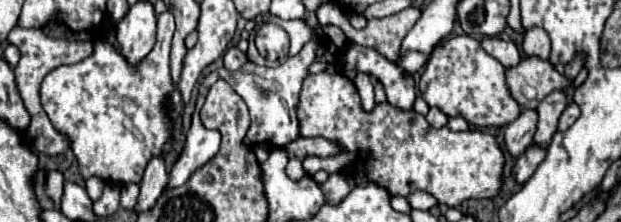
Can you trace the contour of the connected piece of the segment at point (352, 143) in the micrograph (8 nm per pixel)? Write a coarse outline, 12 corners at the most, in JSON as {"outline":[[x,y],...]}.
{"outline":[[341,72],[309,74],[299,134],[367,158],[391,196],[443,206],[493,198],[503,152],[491,134],[431,128],[389,102],[371,112]]}

